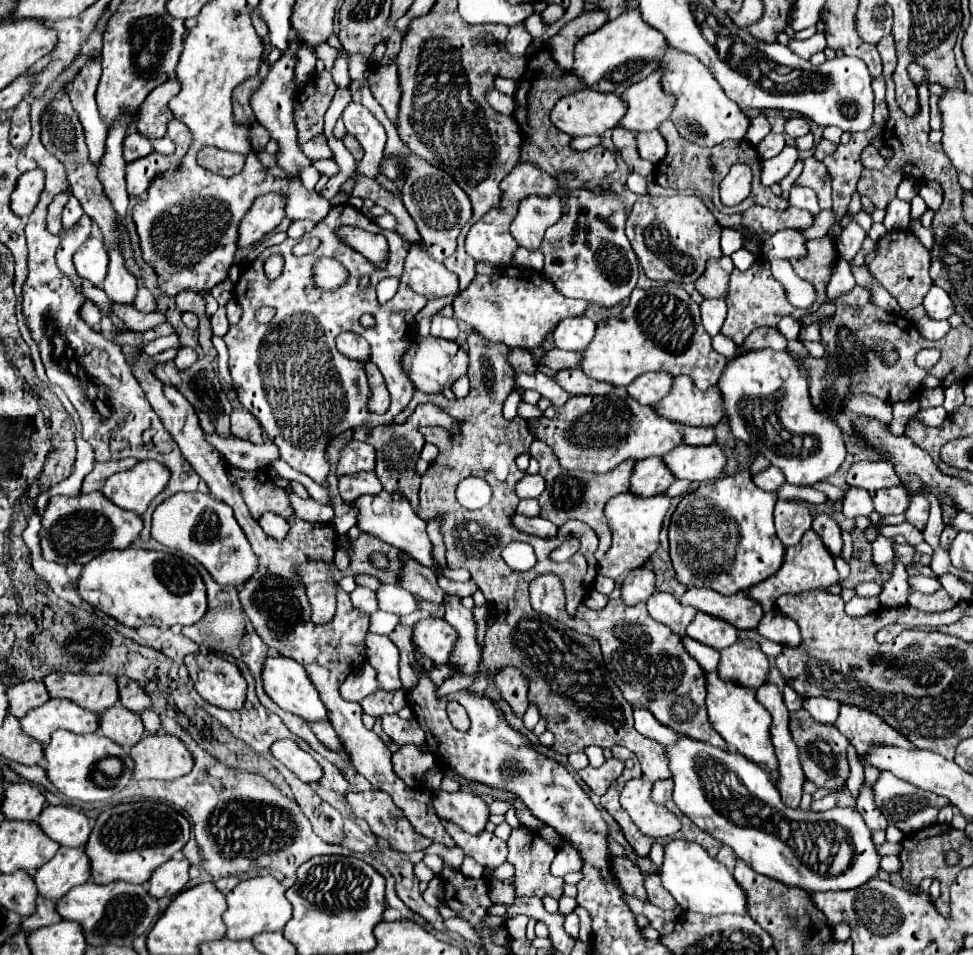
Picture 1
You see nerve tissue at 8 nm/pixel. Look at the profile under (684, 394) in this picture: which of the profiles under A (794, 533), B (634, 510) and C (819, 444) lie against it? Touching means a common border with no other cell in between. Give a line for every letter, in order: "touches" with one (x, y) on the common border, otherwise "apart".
A: apart
B: apart
C: touches (721, 400)

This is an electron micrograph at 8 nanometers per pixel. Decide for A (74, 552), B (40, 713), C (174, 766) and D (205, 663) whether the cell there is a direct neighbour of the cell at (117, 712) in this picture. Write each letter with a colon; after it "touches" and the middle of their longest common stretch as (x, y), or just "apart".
A: apart
B: touches (98, 723)
C: touches (138, 742)
D: apart

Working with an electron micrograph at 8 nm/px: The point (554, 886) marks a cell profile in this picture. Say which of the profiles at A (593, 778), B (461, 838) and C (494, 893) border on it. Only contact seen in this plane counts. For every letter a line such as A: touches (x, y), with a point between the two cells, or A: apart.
A: apart
B: touches (507, 850)
C: touches (515, 889)

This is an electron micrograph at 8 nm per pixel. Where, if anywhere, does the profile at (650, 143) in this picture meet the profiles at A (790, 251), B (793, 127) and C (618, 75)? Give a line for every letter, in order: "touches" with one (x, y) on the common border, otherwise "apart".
A: apart
B: apart
C: apart

